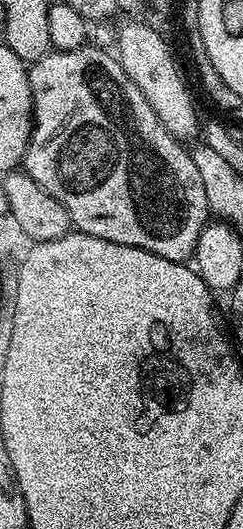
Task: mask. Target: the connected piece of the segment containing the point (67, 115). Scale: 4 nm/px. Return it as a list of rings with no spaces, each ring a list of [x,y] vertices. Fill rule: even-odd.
[[[88,43],[81,49],[73,51],[52,51],[46,53],[40,61],[34,62],[28,68],[27,78],[31,88],[31,104],[33,106],[33,128],[31,141],[27,145],[27,154],[23,156],[22,168],[32,177],[53,199],[57,199],[69,211],[72,226],[80,233],[88,233],[94,237],[100,237],[113,243],[121,243],[129,247],[141,247],[145,251],[153,251],[153,255],[161,255],[170,261],[186,262],[194,254],[195,244],[201,235],[203,226],[208,224],[209,210],[205,199],[205,186],[201,183],[201,174],[197,172],[190,152],[185,148],[184,142],[178,141],[172,133],[165,131],[161,119],[149,107],[145,95],[125,75],[125,71],[119,66],[118,60],[111,57],[103,49],[94,49],[94,44]],[[43,137],[51,137],[43,145]]]

